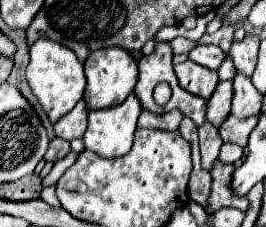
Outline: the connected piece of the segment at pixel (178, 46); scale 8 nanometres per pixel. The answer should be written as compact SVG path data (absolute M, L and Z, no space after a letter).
M174 38L174 40L170 42L174 54L188 54L196 44L198 44L198 42L190 42L190 40L186 40L186 38Z

